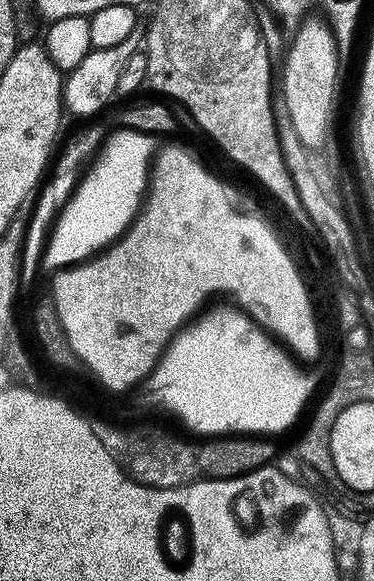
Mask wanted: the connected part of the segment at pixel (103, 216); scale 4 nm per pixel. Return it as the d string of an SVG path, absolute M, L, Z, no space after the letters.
M119 127L115 134L111 133L106 138L102 148L95 153L93 160L79 177L78 184L68 198L67 204L54 219L53 223L57 226L58 233L55 233L50 253L47 255L47 261L51 265L66 264L67 261L73 263L86 261L88 257L95 256L123 236L124 231L138 215L147 192L151 163L157 152L155 141L156 138L148 132L126 127Z

